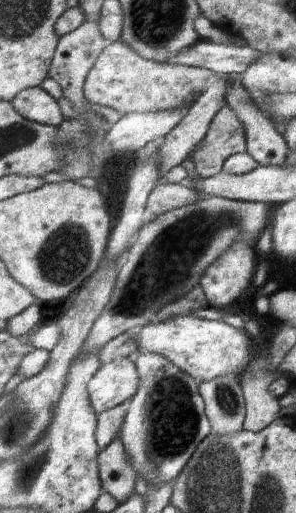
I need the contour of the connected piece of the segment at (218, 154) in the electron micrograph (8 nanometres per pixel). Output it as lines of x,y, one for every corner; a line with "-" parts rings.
226,104
214,115
201,148
192,152
192,158
200,178
207,179
221,172
222,164
229,156
246,150
242,123

